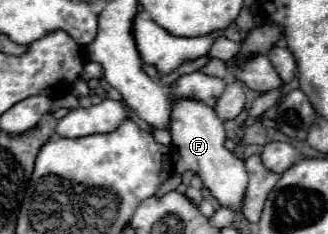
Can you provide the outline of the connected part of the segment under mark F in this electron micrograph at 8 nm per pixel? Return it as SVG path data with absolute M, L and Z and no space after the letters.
M196 99L176 101L172 103L172 111L174 111L174 123L170 127L170 135L172 135L172 143L178 147L176 173L184 173L184 171L196 173L202 179L204 187L222 207L228 207L234 213L242 213L244 193L248 185L248 171L244 161L224 147L226 141L224 123L218 119L212 107L206 107Z

